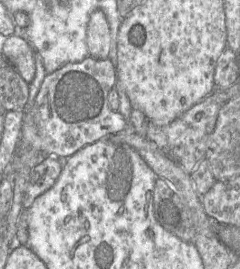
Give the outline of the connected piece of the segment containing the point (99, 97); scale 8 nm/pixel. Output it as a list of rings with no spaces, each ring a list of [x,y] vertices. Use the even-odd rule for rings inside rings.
[[[91,56],[47,74],[34,102],[40,152],[67,159],[86,145],[127,130],[129,121],[118,110],[112,110],[108,102],[108,94],[116,82],[117,72],[112,62]]]

